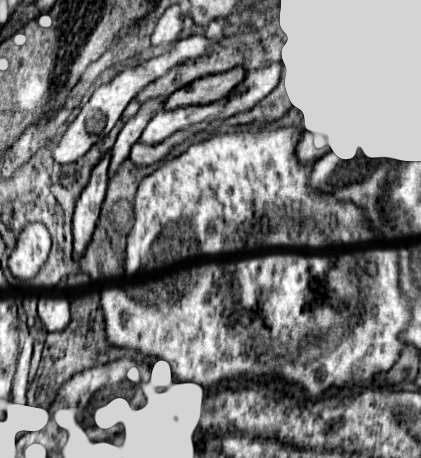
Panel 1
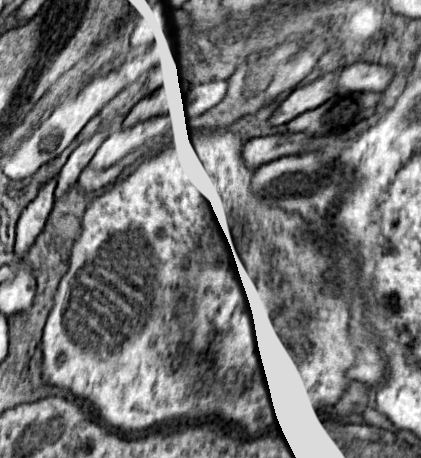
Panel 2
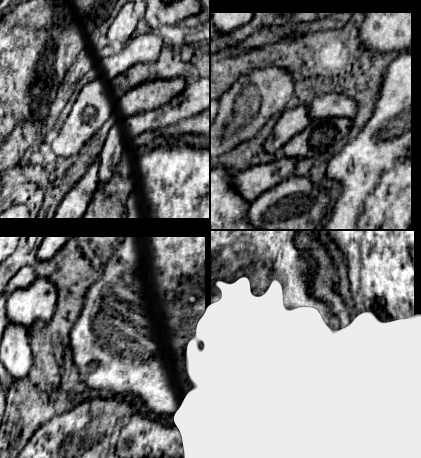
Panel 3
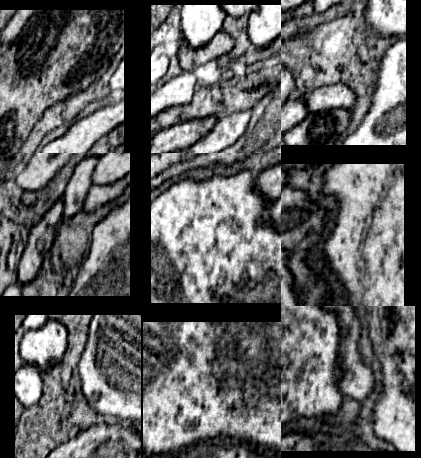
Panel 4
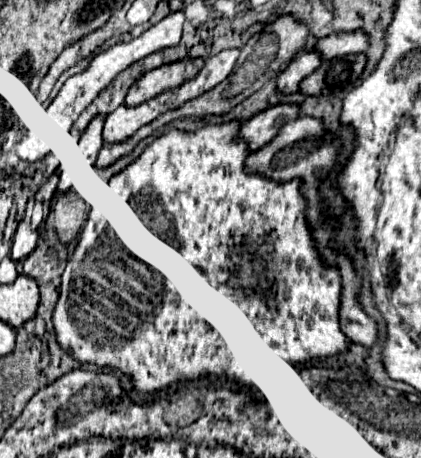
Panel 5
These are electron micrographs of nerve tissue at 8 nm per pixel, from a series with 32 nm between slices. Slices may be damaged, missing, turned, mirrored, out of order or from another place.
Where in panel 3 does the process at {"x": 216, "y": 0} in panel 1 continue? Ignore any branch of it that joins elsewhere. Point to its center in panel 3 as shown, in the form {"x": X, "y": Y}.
{"x": 158, "y": 14}

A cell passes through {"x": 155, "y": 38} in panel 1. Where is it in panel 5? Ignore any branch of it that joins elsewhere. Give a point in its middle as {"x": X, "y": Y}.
{"x": 144, "y": 7}

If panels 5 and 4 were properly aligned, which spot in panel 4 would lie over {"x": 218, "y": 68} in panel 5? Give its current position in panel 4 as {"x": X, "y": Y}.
{"x": 229, "y": 131}

